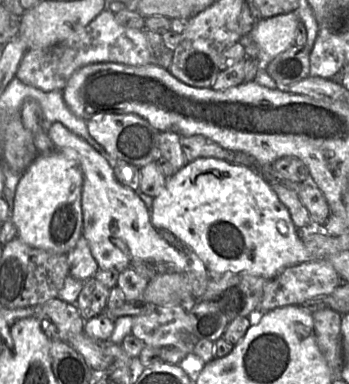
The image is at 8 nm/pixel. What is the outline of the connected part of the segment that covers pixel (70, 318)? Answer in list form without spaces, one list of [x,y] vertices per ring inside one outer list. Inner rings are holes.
[[[54,298],[32,307],[35,308],[35,317],[51,339],[67,342],[70,336],[84,332],[85,320],[75,304]]]

